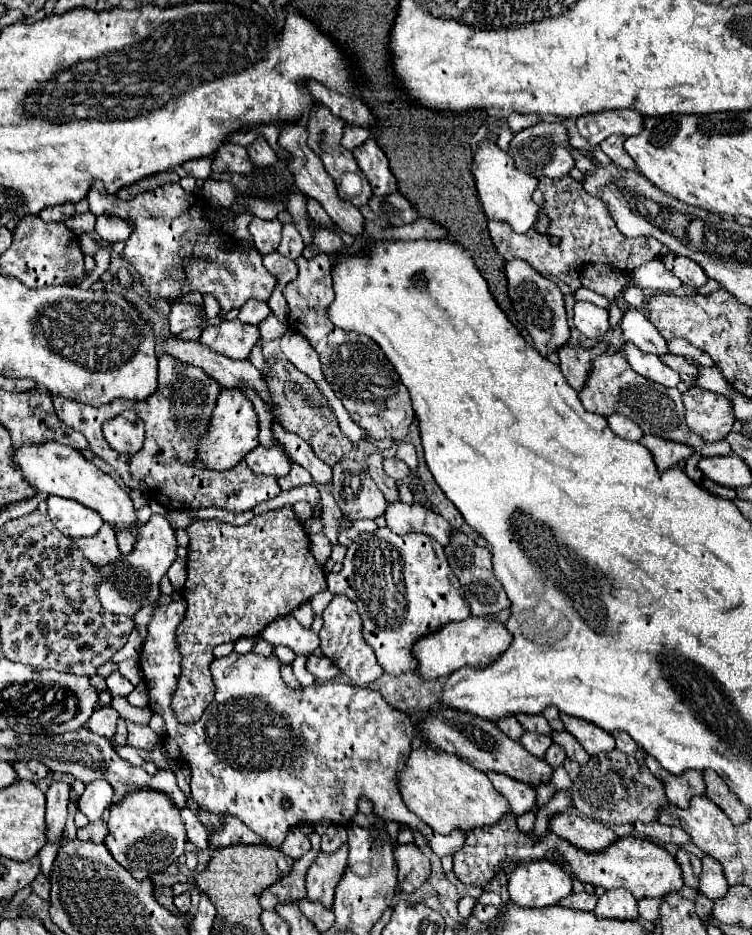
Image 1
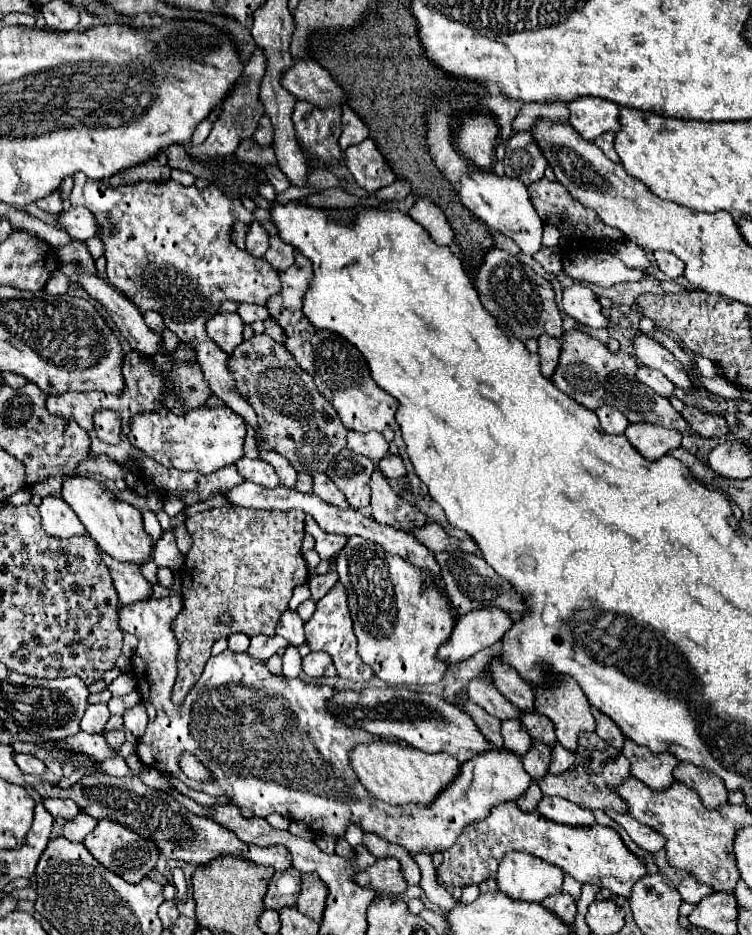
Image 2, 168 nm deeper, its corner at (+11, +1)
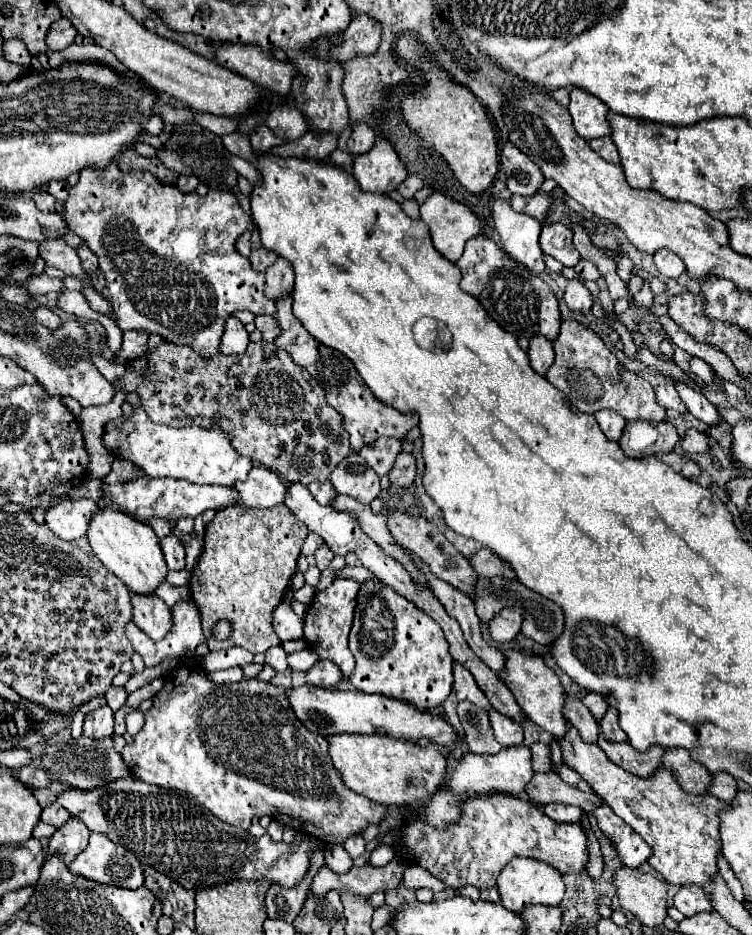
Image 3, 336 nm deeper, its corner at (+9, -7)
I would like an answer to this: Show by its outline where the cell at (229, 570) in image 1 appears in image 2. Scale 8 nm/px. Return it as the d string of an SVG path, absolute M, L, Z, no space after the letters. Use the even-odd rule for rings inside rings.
M225 504L221 508L199 512L185 520L187 530L193 536L193 548L187 552L185 562L181 566L183 580L183 610L173 622L175 636L179 640L179 676L173 688L173 702L179 704L189 694L195 680L201 676L205 662L209 660L211 646L219 638L227 638L229 634L241 632L249 638L257 634L275 636L277 618L289 608L291 592L295 586L305 584L307 564L301 556L303 542L303 524L305 514L301 510L251 510L233 504ZM219 614L231 614L233 624L223 626L217 622Z

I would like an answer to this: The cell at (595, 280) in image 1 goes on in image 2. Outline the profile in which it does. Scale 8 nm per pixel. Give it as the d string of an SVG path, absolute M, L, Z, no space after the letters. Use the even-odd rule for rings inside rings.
M541 334L537 338L539 342L539 358L541 358L541 374L551 378L555 372L555 366L559 362L559 340L551 338L547 334Z

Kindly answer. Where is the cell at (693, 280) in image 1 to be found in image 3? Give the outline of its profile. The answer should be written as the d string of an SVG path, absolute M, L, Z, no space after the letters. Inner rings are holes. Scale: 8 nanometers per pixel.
M657 250L653 260L655 260L655 266L657 266L659 274L663 274L667 278L679 278L685 272L685 266L683 266L681 258L671 254L671 250Z

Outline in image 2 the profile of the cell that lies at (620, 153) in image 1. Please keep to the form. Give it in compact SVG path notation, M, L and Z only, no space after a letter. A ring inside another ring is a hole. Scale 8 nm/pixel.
M605 132L605 134L597 136L593 142L603 150L603 154L605 154L607 158L611 158L613 162L619 162L617 152L615 152L615 148L613 148L613 140L615 140L615 134L613 134L613 132Z

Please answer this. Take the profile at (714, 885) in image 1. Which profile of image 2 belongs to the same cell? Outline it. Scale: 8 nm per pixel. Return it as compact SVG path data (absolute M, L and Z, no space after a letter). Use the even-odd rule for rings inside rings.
M687 876L687 878L679 884L677 890L679 890L681 898L683 898L685 902L689 902L689 904L697 904L697 902L701 902L701 898L705 898L705 896L709 896L709 894L713 892L711 886L701 884L699 880L695 880L695 878L691 878L691 876Z

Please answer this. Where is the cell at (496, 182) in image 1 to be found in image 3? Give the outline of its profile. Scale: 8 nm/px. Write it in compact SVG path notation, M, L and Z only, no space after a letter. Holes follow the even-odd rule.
M495 198L491 204L491 220L499 234L503 250L511 258L535 272L545 270L543 252L539 248L539 234L543 226L535 222L535 218L515 212L507 200Z

